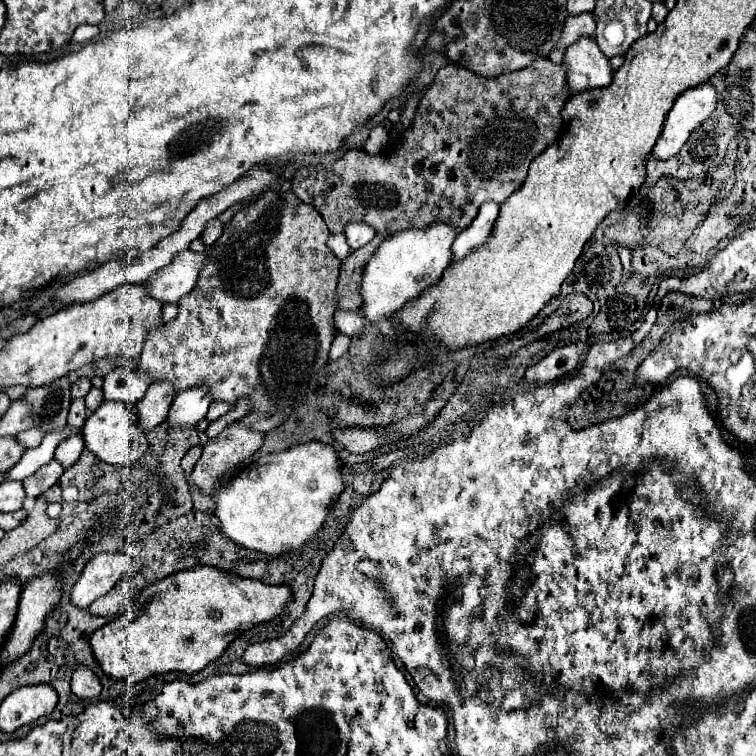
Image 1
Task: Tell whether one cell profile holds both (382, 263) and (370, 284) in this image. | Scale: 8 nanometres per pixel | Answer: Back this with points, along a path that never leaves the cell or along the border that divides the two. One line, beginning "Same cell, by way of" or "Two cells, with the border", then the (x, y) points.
Same cell, by way of (377, 275)

